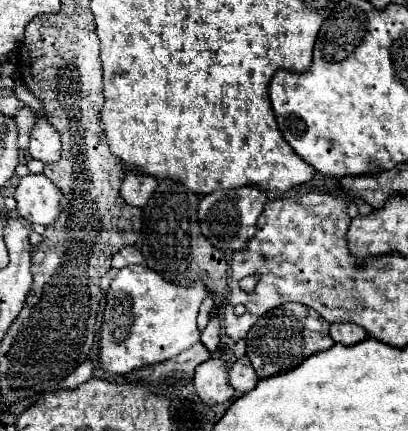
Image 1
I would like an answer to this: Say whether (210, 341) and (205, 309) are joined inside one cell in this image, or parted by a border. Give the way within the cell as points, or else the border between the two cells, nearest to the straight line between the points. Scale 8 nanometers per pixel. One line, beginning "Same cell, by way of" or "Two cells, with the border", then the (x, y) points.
Two cells, with the border (201, 332), (202, 330), (204, 330), (204, 328), (206, 328), (206, 326), (208, 326), (208, 320), (210, 320), (210, 315), (215, 311)

